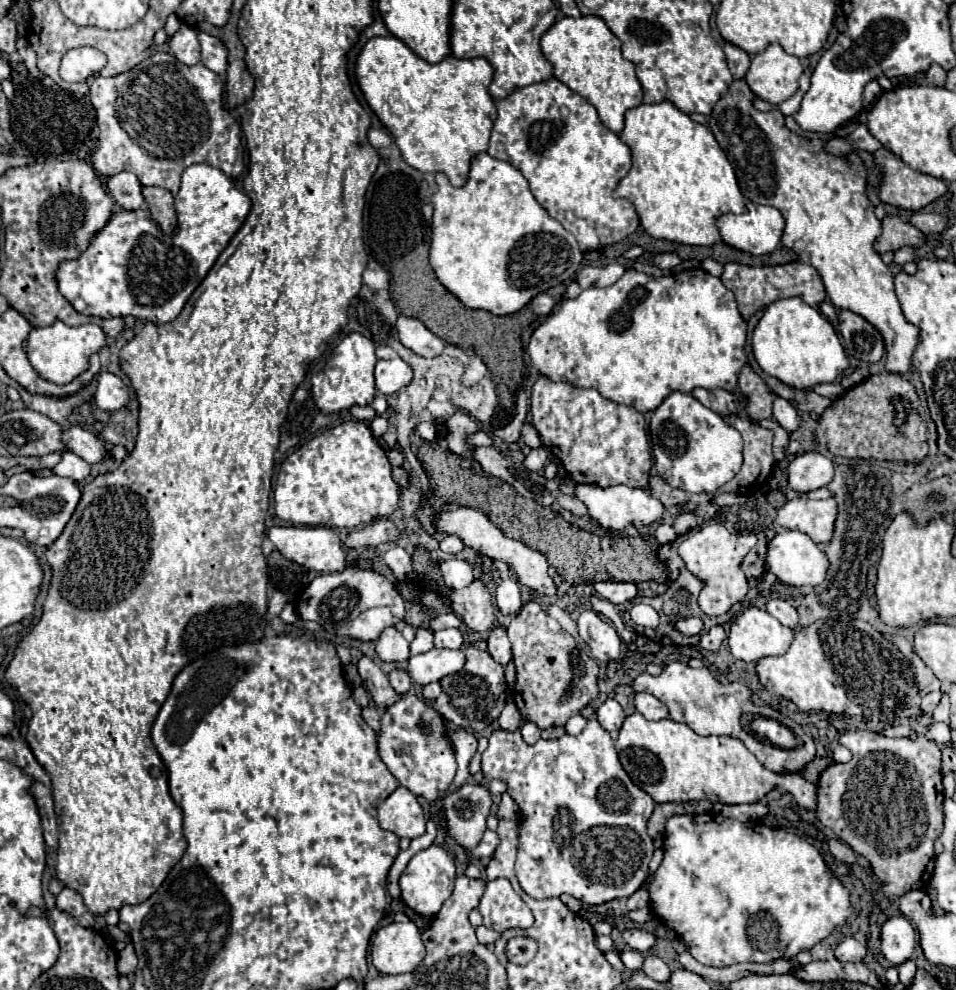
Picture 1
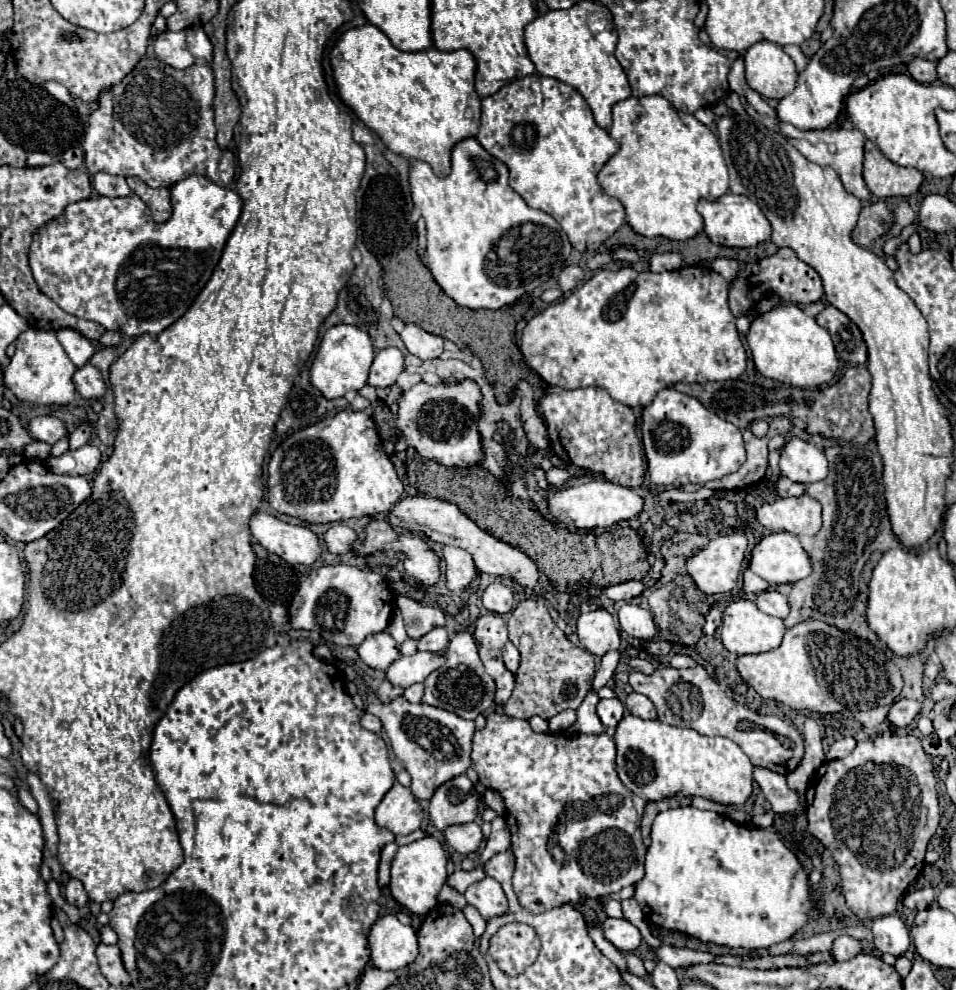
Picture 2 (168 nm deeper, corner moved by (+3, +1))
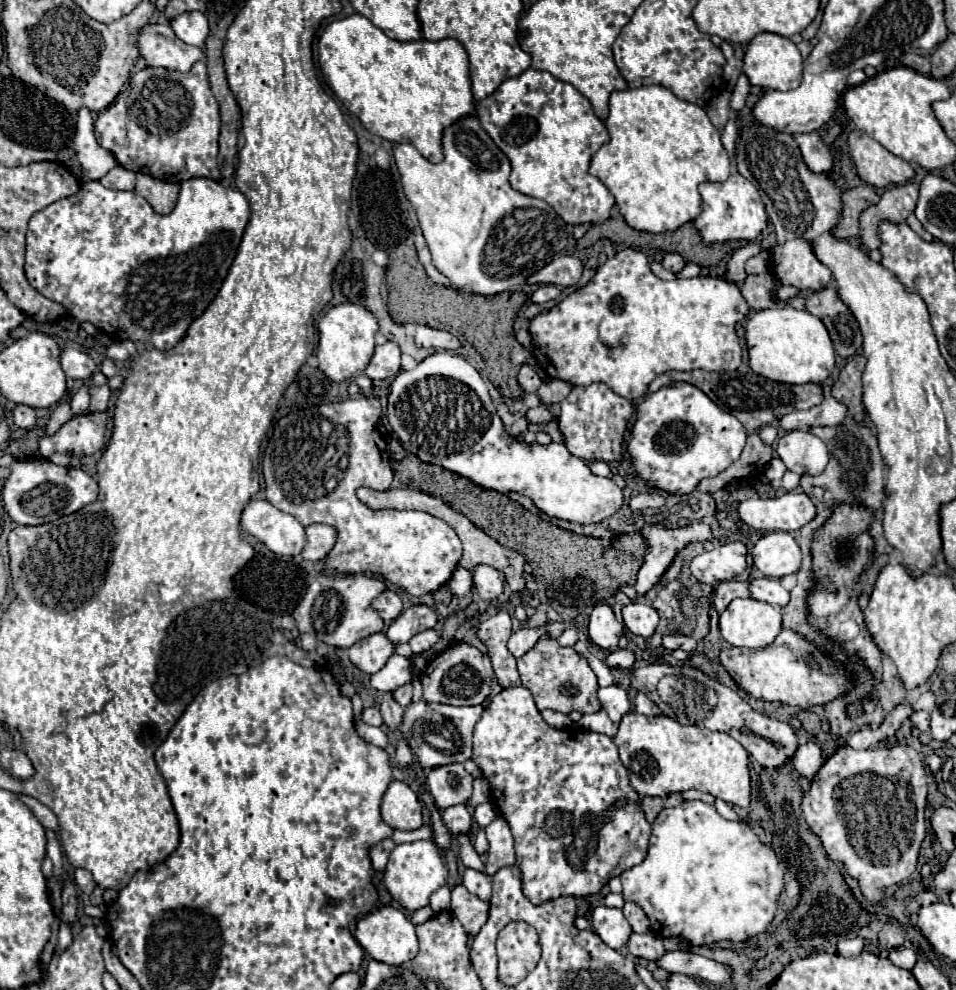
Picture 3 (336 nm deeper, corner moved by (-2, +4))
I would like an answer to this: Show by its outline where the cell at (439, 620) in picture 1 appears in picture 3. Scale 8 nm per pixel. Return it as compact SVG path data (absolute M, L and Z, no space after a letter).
M411 605L387 627L385 637L393 645L407 643L415 633L425 631L425 629L433 629L435 623L437 623L435 609L431 609L427 605Z

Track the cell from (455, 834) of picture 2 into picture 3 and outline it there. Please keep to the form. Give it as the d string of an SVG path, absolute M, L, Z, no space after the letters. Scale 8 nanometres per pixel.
M453 805L451 809L445 809L443 819L445 819L445 823L447 823L447 827L451 829L453 835L469 833L471 823L473 823L473 817L471 817L471 813L467 811L465 805Z

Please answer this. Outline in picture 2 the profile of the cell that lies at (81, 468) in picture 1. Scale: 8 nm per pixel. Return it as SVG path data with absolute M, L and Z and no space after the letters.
M80 424L80 428L76 428L76 430L70 434L70 450L78 450L78 448L82 448L82 446L88 442L90 432L92 432L92 426L88 426L88 424Z

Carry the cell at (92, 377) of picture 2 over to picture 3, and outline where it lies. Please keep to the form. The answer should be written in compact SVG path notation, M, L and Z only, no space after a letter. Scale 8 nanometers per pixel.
M73 347L61 349L59 365L61 365L61 369L65 371L67 377L83 379L83 381L87 381L97 371L95 361L87 353L81 353L81 351L73 349Z

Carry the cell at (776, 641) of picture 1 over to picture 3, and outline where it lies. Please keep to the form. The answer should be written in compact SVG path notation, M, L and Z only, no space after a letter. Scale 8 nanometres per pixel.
M733 599L719 615L721 637L735 647L767 647L781 631L781 609L757 599Z

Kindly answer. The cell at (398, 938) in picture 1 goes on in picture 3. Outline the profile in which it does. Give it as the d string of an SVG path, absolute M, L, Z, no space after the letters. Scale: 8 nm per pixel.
M391 905L379 907L377 911L365 915L363 919L359 919L357 925L355 925L353 935L373 959L377 959L381 963L387 963L387 965L401 965L401 963L413 959L419 951L415 925L405 917L405 913L401 913L399 909L395 909Z

